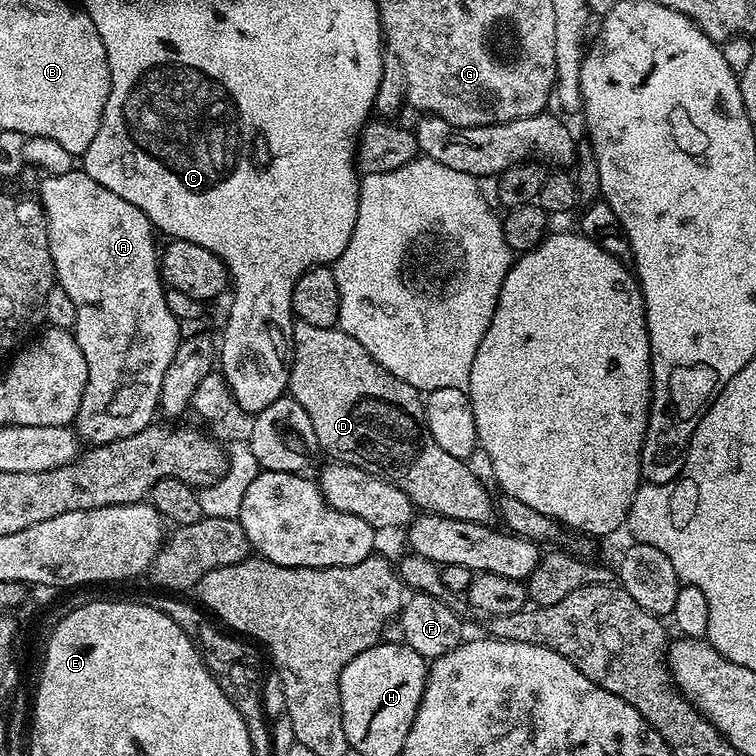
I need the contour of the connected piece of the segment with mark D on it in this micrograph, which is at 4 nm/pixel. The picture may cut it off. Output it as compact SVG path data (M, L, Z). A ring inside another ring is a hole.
M299 322L293 323L290 337L290 367L287 391L296 399L298 406L302 406L302 410L306 410L306 414L310 414L310 426L314 426L314 434L318 438L321 449L325 453L328 451L332 455L329 457L333 461L342 464L353 464L362 470L366 470L371 476L378 476L381 480L387 480L388 483L398 486L398 490L405 492L421 513L445 516L446 518L454 518L462 522L474 522L475 524L491 525L493 523L494 500L492 504L492 496L488 493L487 486L467 468L469 465L465 461L446 454L446 450L442 450L442 446L438 446L438 442L434 442L428 425L424 423L424 405L421 393L417 392L414 386L402 382L402 378L387 372L378 362L374 362L374 358L370 358L370 354L366 354L366 350L358 342L354 342L354 338L350 338L350 334L340 331L339 327L336 326L319 328L318 326L310 326Z

